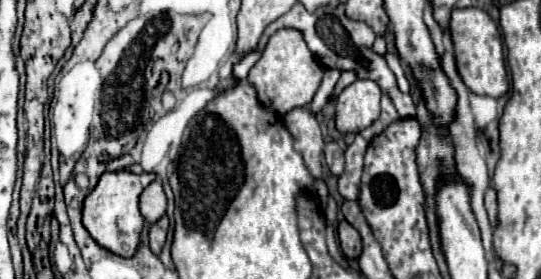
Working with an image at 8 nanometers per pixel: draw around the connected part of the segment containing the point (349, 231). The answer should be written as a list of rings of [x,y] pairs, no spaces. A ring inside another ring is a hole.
[[[345,220],[339,222],[337,236],[339,236],[339,244],[341,244],[343,254],[349,260],[359,258],[359,254],[361,254],[361,236],[359,236],[359,232],[349,222],[345,222]]]

